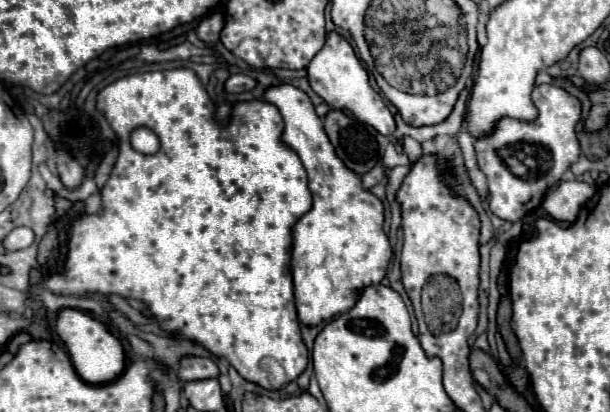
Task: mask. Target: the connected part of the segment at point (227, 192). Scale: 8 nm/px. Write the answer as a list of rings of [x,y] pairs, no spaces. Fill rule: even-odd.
[[[171,69],[171,71],[153,71],[153,73],[135,73],[123,79],[117,79],[115,83],[107,85],[97,95],[97,107],[107,115],[113,131],[119,137],[119,159],[115,163],[115,169],[111,173],[111,179],[101,189],[103,199],[103,213],[101,215],[83,215],[71,225],[71,237],[69,237],[69,253],[65,261],[65,273],[53,275],[47,279],[49,291],[57,295],[83,295],[83,293],[105,293],[105,295],[123,295],[133,299],[143,299],[149,303],[149,313],[155,315],[161,321],[161,327],[177,333],[181,337],[199,341],[205,345],[213,355],[225,357],[237,373],[253,381],[265,389],[271,389],[265,371],[259,369],[259,361],[263,357],[277,359],[285,371],[289,381],[297,379],[303,369],[307,367],[307,347],[301,337],[301,327],[295,311],[295,299],[293,299],[293,281],[291,273],[291,231],[289,227],[311,209],[311,195],[307,187],[307,173],[299,161],[299,157],[281,143],[281,131],[283,131],[283,119],[277,107],[263,103],[263,101],[251,101],[251,103],[235,103],[231,123],[227,127],[221,127],[213,119],[213,105],[199,83],[197,75],[191,69]],[[137,127],[151,129],[161,139],[161,149],[155,155],[143,155],[135,149],[131,149],[131,133]]]

